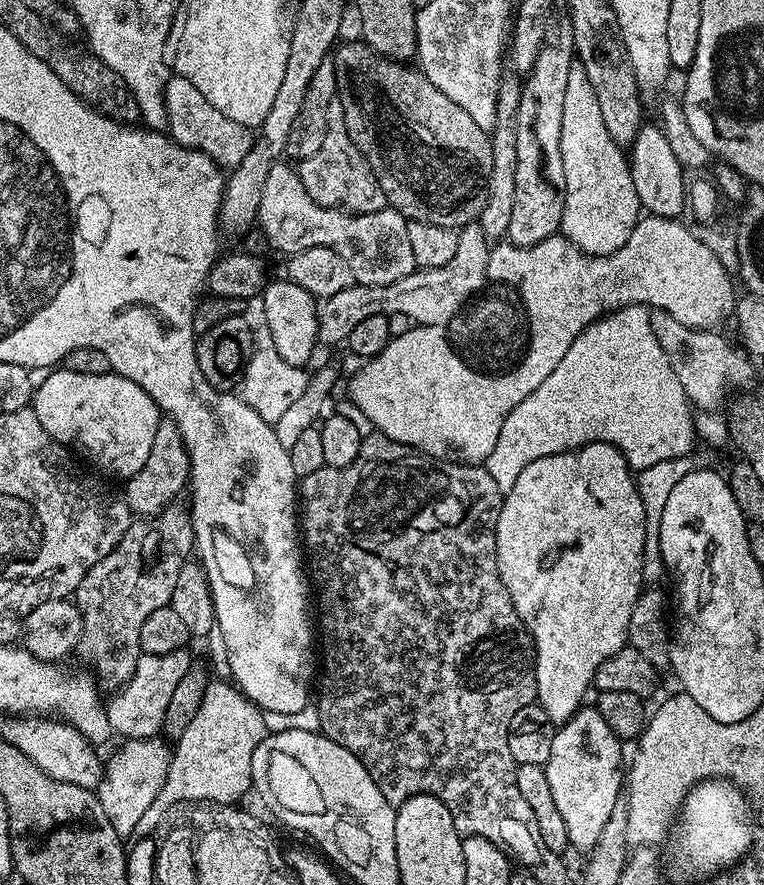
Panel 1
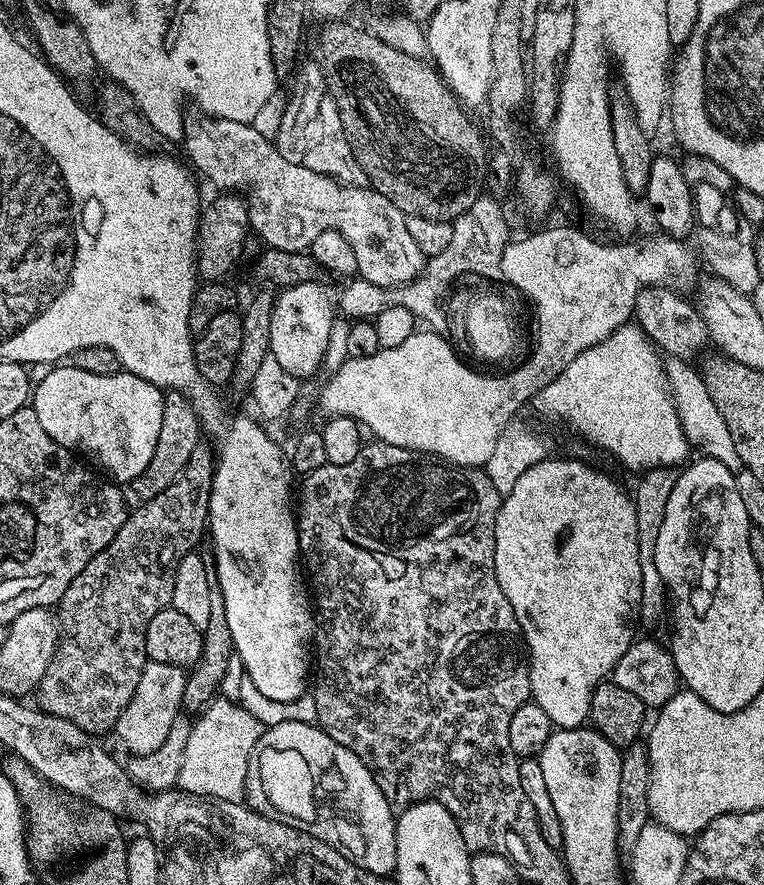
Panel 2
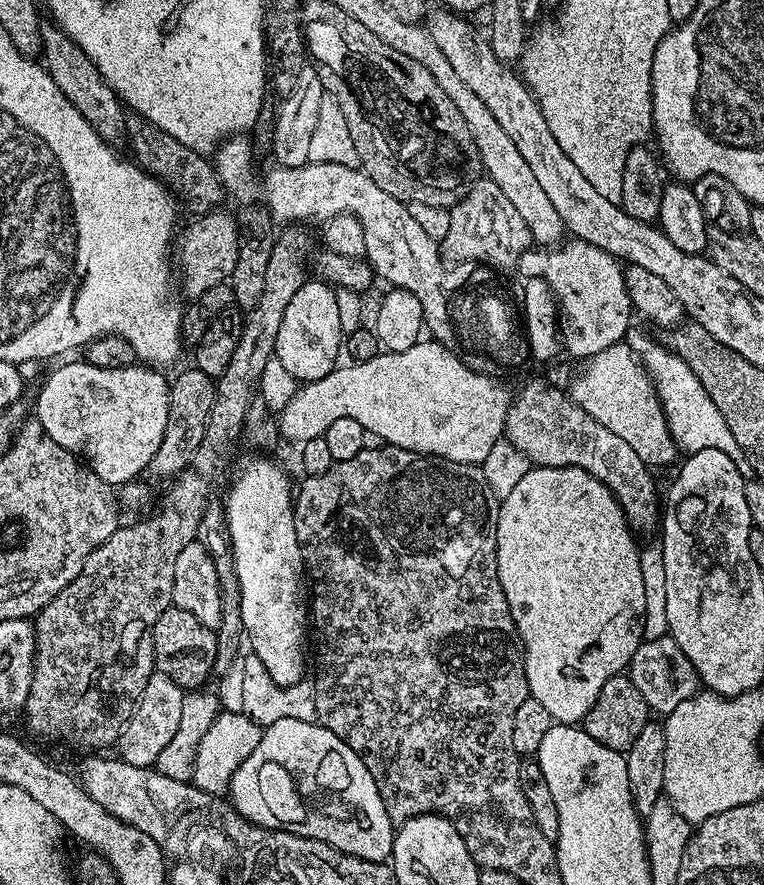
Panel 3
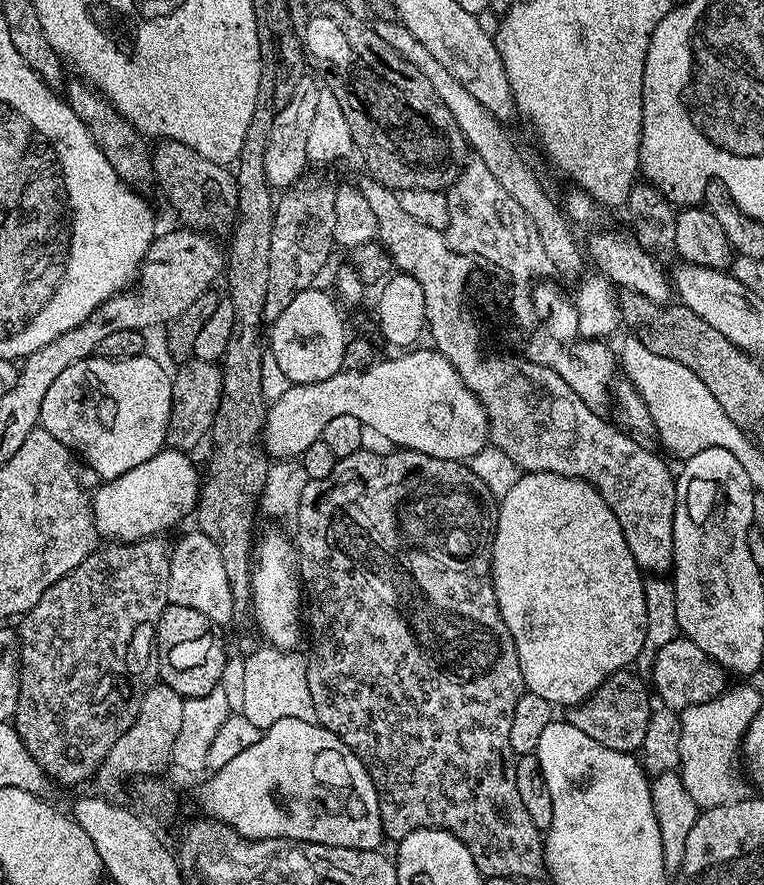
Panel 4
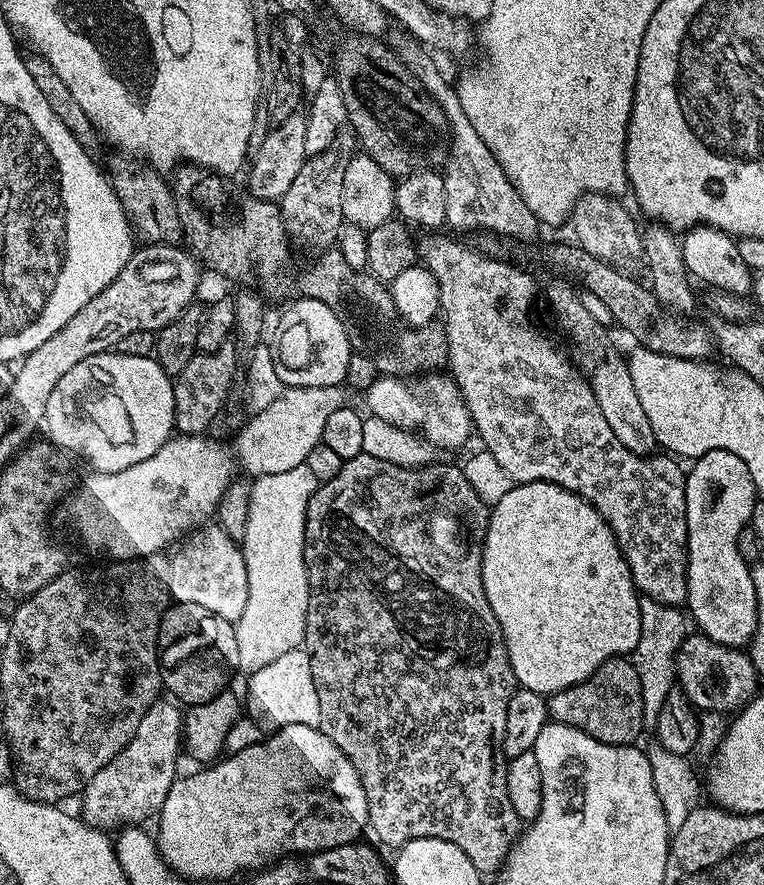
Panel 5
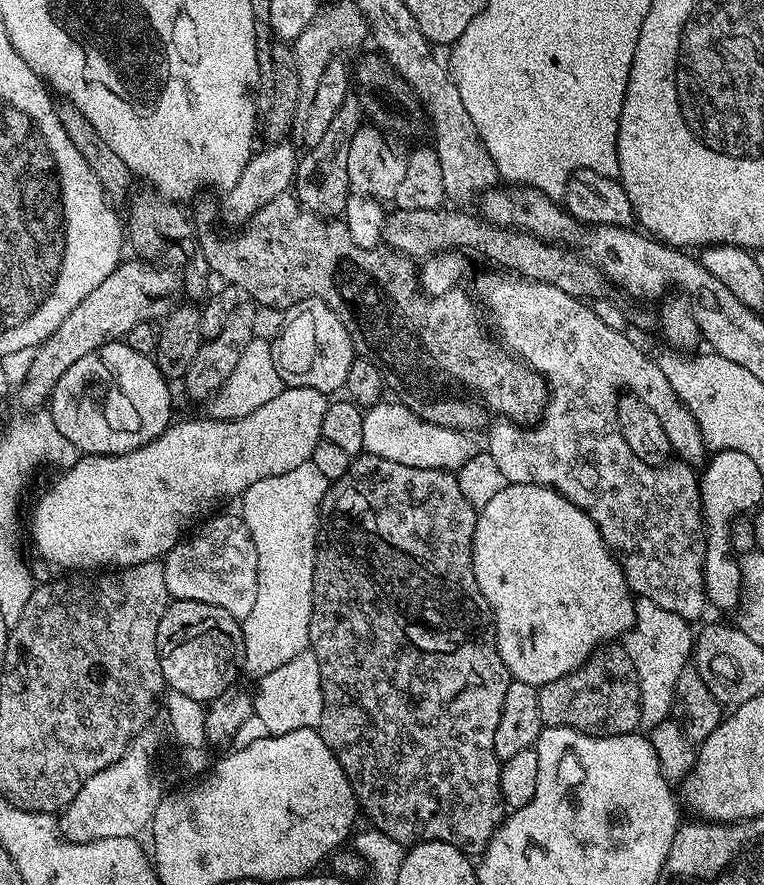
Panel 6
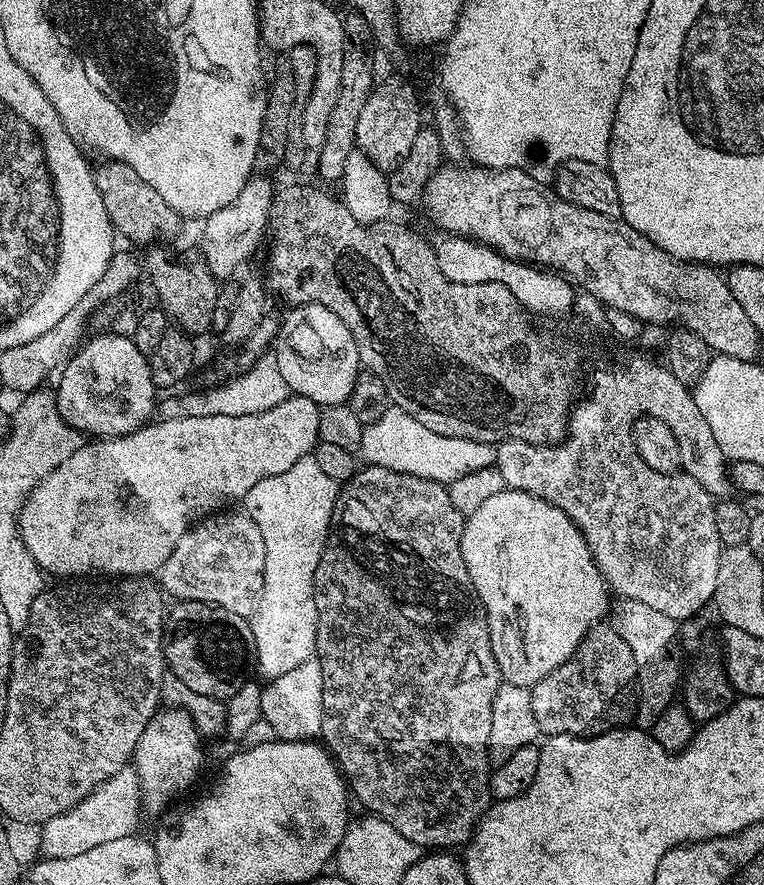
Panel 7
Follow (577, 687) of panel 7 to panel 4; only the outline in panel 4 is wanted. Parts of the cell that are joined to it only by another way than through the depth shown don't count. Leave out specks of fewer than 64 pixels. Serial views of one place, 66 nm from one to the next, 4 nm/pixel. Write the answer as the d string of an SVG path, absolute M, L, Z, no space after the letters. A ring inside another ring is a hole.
M632 670L615 672L602 682L602 686L598 686L590 693L582 703L567 709L567 723L582 730L582 734L587 734L589 738L594 738L594 742L610 750L639 753L654 709L653 702L648 701L649 685L645 681L644 684L632 673Z

